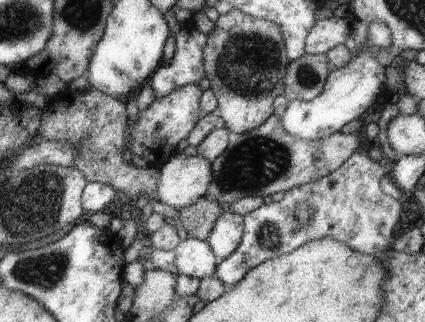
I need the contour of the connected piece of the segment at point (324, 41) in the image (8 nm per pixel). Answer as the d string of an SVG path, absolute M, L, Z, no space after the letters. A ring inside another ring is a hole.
M348 16L320 20L307 39L307 54L327 54L337 45L345 44L351 36L351 25Z

